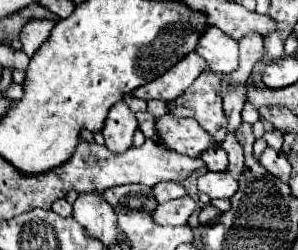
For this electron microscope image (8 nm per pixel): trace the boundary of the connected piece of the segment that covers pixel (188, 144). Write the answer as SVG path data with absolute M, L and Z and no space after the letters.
M167 113L159 117L155 125L159 143L187 157L199 157L205 147L217 145L213 139L209 139L209 135L205 135L205 131L201 131L195 119L177 119Z

